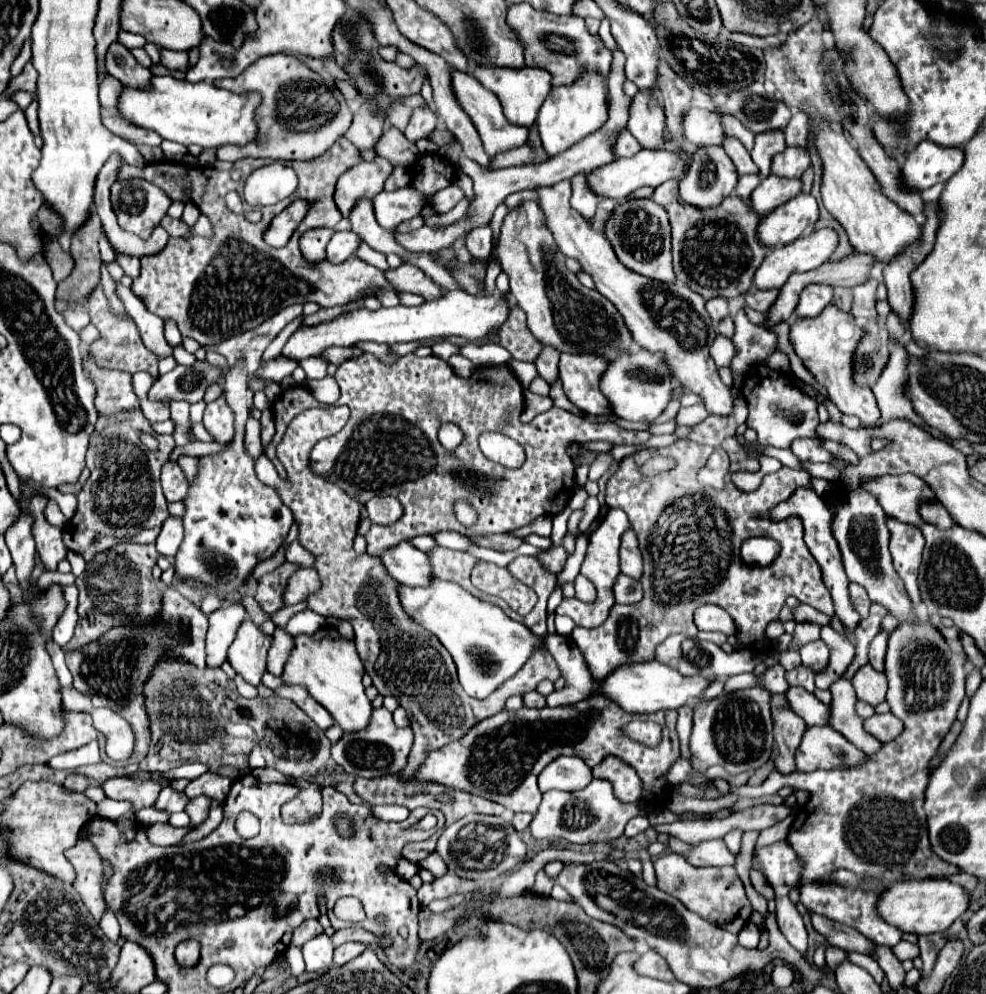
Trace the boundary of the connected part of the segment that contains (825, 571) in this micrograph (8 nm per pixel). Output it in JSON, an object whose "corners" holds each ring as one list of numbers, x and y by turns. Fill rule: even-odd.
{"corners":[[798,487,790,501,784,501,780,505,776,505,774,509,770,509,770,521,782,521,790,515,798,515,802,521,804,521,804,529,806,529,806,545,810,549,810,553,814,555,814,559,818,561,820,569,822,569,822,577,826,581,826,587,830,589,832,593,832,599,834,599,834,609,836,609,836,615,838,619,842,619,842,623,846,625,848,631,852,631,860,617,858,613,854,611,854,607,850,605,850,599,848,599,848,577,844,573,844,565,842,565,842,557,840,557,840,549,838,549,838,543,834,541,832,533,830,533,830,517,832,513,828,511,824,499,820,499,812,489,808,487]]}

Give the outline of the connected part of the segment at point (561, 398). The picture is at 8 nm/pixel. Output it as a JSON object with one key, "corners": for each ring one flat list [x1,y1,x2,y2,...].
{"corners":[[558,378,556,382,551,385,549,396,552,399,554,405,557,407,560,407,561,409,564,409,570,413,584,416,584,413,580,411,576,406,574,406,566,397,560,378]]}

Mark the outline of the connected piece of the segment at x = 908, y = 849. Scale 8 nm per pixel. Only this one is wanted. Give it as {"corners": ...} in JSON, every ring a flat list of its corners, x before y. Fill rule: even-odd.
{"corners":[[908,621,908,623,900,625,900,627,894,629,894,631,890,633,890,637,888,637,886,665,884,665,884,673,886,673,886,679,888,679,888,695,886,695,886,701,888,701,888,705,890,705,890,711,904,723,902,733,900,733,894,741,884,743,884,745,880,747,878,753,874,753,874,755,866,755,866,759,860,761,856,767,838,767,838,769,830,769,830,771,818,769,818,771,812,771,812,773,798,773,798,771,796,771,796,773,790,773,790,775,784,775,784,773,780,773,780,771,772,771,772,773,766,777,766,781,764,781,762,785,756,785,756,787,740,785,740,787,732,787,732,789,730,789,730,791,734,791,734,793,738,793,738,797,760,797,760,795,776,793,776,791,778,791,780,787,784,787,784,785,794,785,794,787,798,787,798,789,806,789,806,791,810,791,808,805,804,805,804,807,798,811,798,815,796,815,796,819,794,819,794,827,790,829,790,835,788,835,790,845,794,845,794,851,796,851,796,853,802,853,802,861,806,861,806,883,802,883,802,889,800,889,800,903,802,903,804,907,808,907,812,913,818,913,818,915,828,917,830,921,836,921,836,923,854,927,856,931,860,931,864,937,868,937,870,941,874,941,874,943,878,943,878,945,894,947,894,945,900,941,900,935,902,935,900,929,894,929,892,925,886,925,886,923,876,915,876,901,878,901,878,897,880,897,882,891,878,889,878,893,862,893,860,889,846,889,846,887,842,887,842,885,824,883,822,877,826,877,826,875,832,873,834,869,850,869,850,871,858,873,858,875,862,875,862,877,878,877,878,881,880,881,880,879,890,881,890,877,898,877,898,873,914,873,914,877,930,877,930,873,946,873,946,875,954,875,954,873,960,871,958,865,946,863,946,861,942,861,940,857,936,857,936,855,932,853,930,843,928,843,928,837,926,837,926,825,924,825,926,821,924,821,924,809,922,809,922,805,924,805,924,789,926,789,926,785,928,785,928,775,930,775,930,773,926,773,926,761,930,761,930,757,938,751,940,741,944,739,944,735,948,733,950,725,954,723,956,713,958,713,958,707,960,707,960,703,962,703,962,699,964,699,964,695,966,695,966,693,964,693,964,679,966,679,964,663,966,663,966,661,968,661,966,653,964,653,964,651,954,653,954,651,948,647,944,635,942,635,932,623,928,623,928,621]]}

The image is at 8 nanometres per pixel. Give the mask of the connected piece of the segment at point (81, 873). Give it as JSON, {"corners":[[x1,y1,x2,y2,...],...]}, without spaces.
{"corners":[[78,841,74,847,70,847,66,857,76,869,74,887,78,889,78,895,82,897,94,921,100,923,102,915,106,913,106,903,102,897,102,861,94,857,94,847,86,845,86,841]]}

